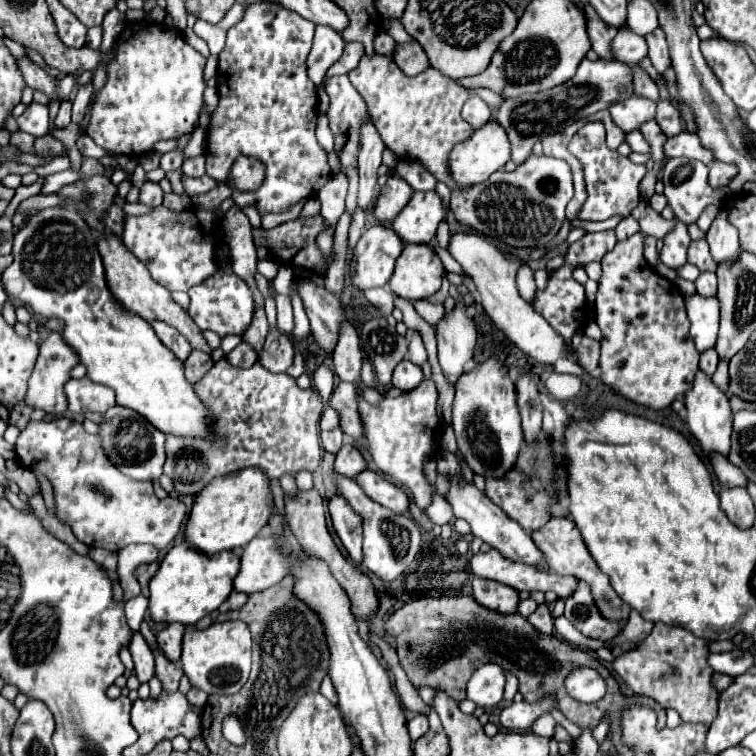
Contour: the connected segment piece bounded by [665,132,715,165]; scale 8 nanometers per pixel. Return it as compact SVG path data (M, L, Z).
M681 132L679 136L669 138L665 144L665 154L667 154L667 158L679 158L679 156L697 158L706 165L715 160L713 152L709 148L703 148L703 144L699 144L699 138L689 132Z

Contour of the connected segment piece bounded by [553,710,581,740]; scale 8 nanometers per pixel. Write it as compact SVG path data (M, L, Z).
M555 710L555 712L553 712L553 718L557 720L557 724L561 724L561 726L569 732L569 736L571 736L573 740L577 740L577 738L581 736L581 728L579 728L579 726L575 726L571 720L567 720L559 710Z

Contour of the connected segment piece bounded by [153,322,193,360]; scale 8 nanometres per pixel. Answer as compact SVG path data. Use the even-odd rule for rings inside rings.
M153 322L153 330L159 336L159 340L179 358L179 360L187 360L187 356L191 354L191 344L187 344L187 340L171 326L161 324L161 322Z

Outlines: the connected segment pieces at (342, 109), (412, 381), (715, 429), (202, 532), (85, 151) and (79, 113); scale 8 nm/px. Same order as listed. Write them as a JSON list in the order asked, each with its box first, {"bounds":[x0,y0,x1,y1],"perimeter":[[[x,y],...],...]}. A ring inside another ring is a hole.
[{"bounds":[325,74,369,170],"perimeter":[[[347,74],[329,78],[325,90],[331,100],[327,118],[335,134],[335,152],[345,170],[347,166],[357,164],[357,156],[361,148],[359,128],[363,120],[369,118],[369,114],[361,94],[351,86]]]},{"bounds":[393,360,423,390],"perimeter":[[[401,360],[393,372],[393,386],[401,390],[413,390],[421,384],[421,380],[423,380],[421,368],[409,360]]]},{"bounds":[685,370,731,454],"perimeter":[[[699,370],[695,374],[693,380],[693,388],[689,392],[685,392],[685,408],[687,408],[687,426],[689,430],[695,434],[697,442],[701,444],[701,448],[705,452],[721,452],[721,454],[729,454],[729,446],[731,446],[731,408],[729,408],[729,396],[717,388],[711,380],[711,376],[707,376],[703,370]]]},{"bounds":[185,468,271,554],"perimeter":[[[243,468],[235,474],[219,476],[199,496],[195,496],[193,508],[185,522],[185,542],[205,554],[217,554],[231,548],[243,548],[251,542],[271,516],[271,490],[269,478],[259,468]]]},{"bounds":[77,134,115,158],"perimeter":[[[83,134],[83,136],[79,136],[79,140],[77,140],[77,148],[79,148],[79,152],[83,154],[83,156],[89,156],[89,158],[103,158],[103,156],[115,156],[115,154],[111,154],[111,152],[107,152],[107,150],[103,150],[103,148],[99,148],[87,134]]]},{"bounds":[73,84,93,122],"perimeter":[[[87,84],[85,88],[81,88],[73,100],[73,122],[81,122],[83,120],[83,114],[85,114],[85,108],[89,104],[89,98],[93,94],[93,86]]]}]

